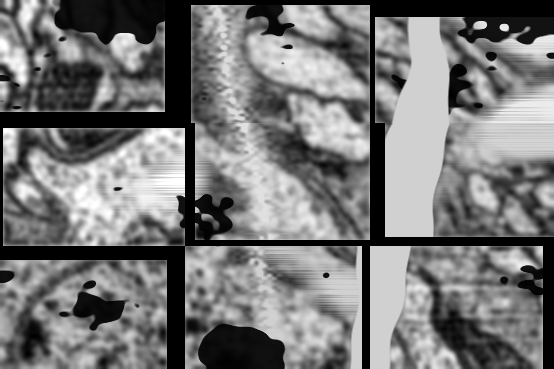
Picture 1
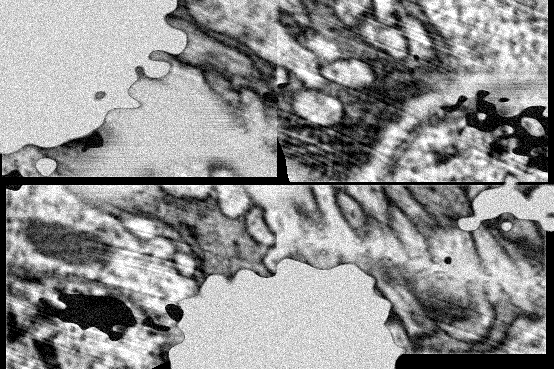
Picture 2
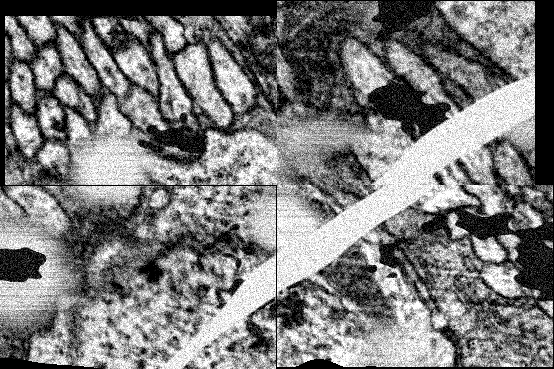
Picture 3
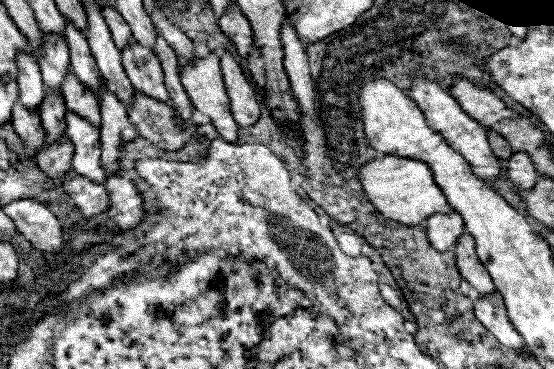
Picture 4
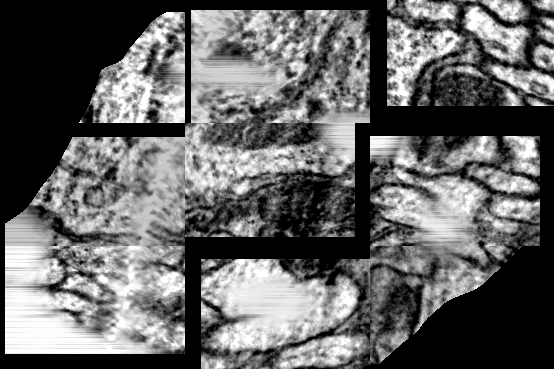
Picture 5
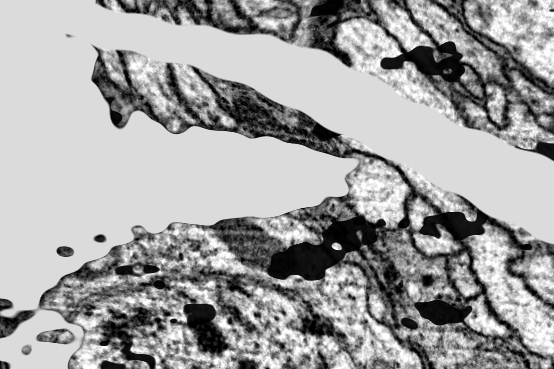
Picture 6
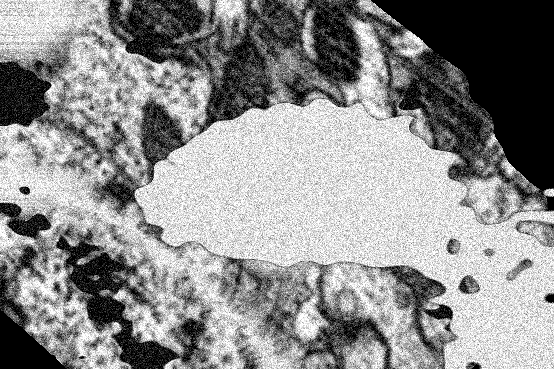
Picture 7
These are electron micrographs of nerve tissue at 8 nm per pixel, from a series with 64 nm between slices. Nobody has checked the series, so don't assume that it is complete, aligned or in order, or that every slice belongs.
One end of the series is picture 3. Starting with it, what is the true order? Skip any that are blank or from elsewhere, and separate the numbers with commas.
3, 4, 2, 6, 5, 1, 7

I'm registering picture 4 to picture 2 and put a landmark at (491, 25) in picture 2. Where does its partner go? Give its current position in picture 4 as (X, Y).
(199, 186)

